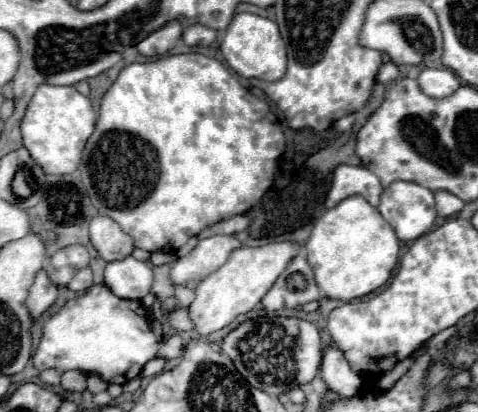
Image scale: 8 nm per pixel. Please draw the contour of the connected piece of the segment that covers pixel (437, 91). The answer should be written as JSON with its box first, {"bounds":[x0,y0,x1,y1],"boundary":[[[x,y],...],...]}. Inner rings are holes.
{"bounds":[417,67,461,99],"boundary":[[[427,67],[427,69],[423,69],[417,83],[419,83],[423,93],[427,93],[429,97],[435,97],[435,99],[449,97],[451,93],[455,93],[455,89],[461,87],[459,77],[447,67]]]}

